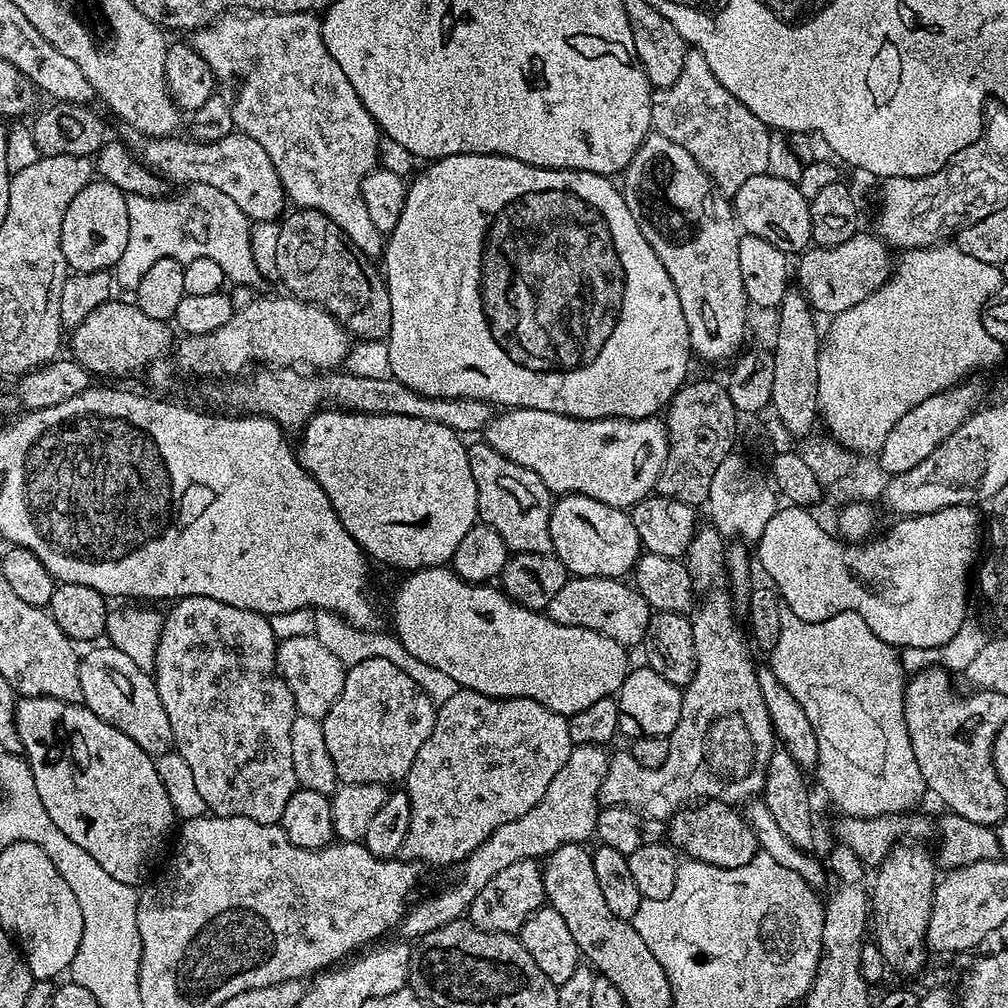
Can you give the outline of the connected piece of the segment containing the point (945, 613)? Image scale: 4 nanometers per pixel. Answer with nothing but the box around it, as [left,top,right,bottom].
[755,504,982,650]

